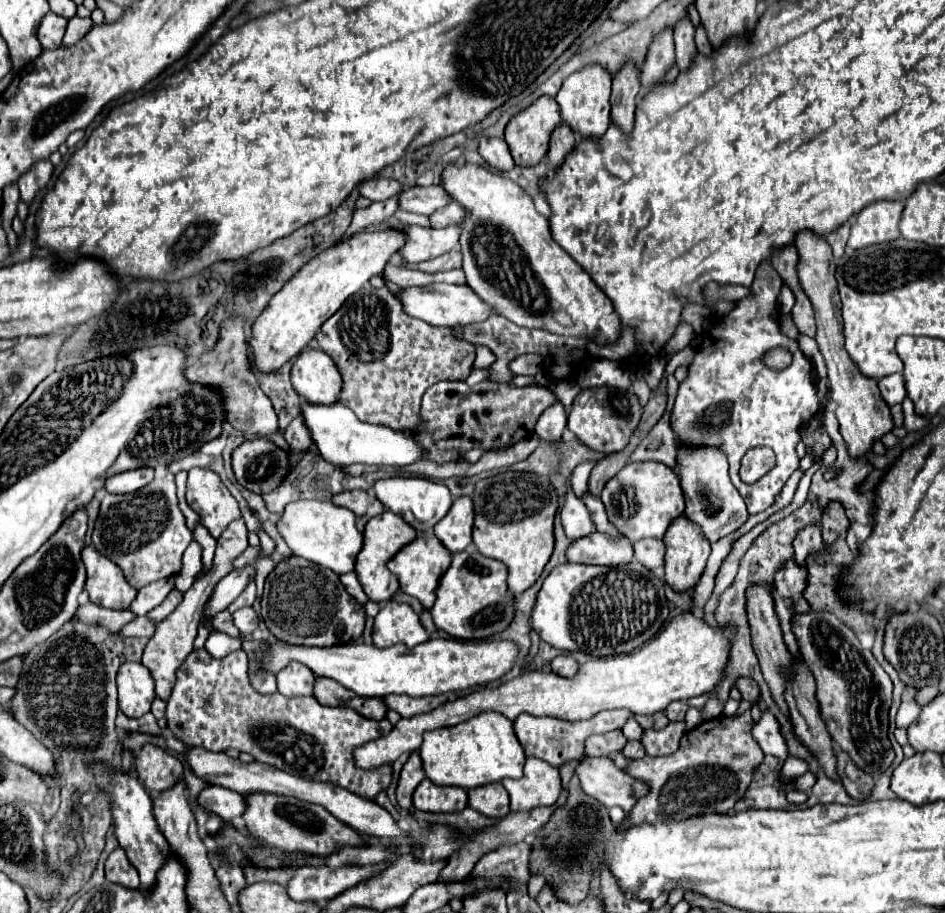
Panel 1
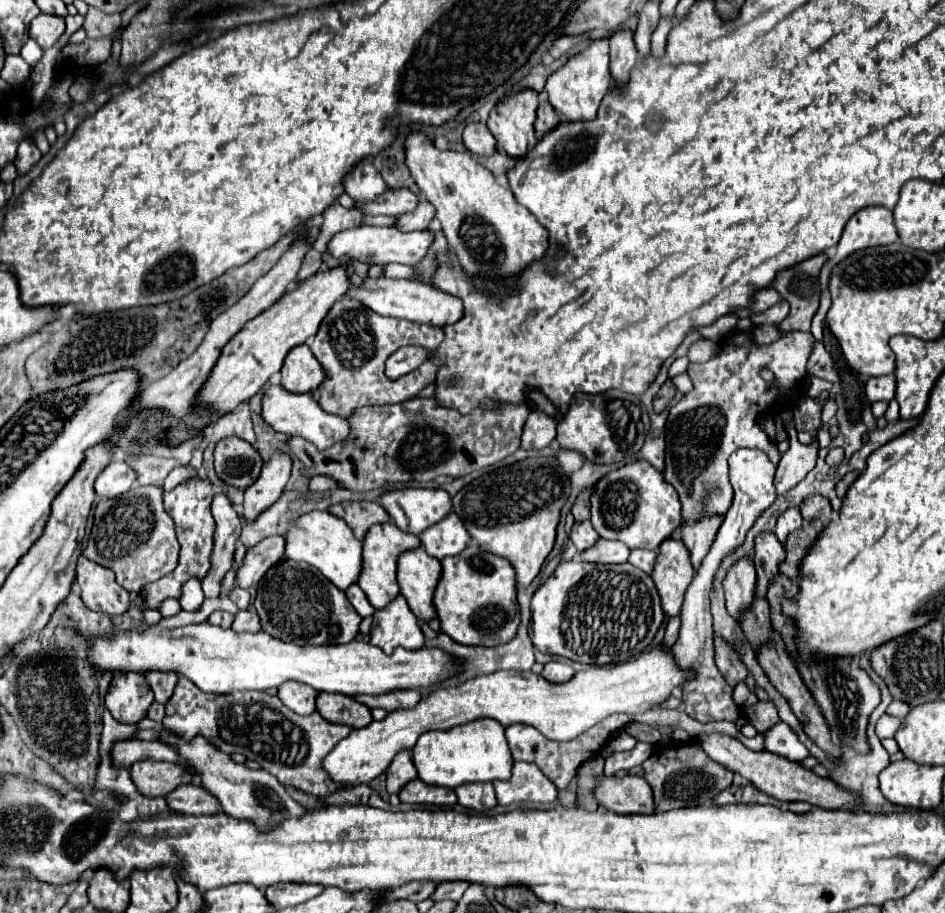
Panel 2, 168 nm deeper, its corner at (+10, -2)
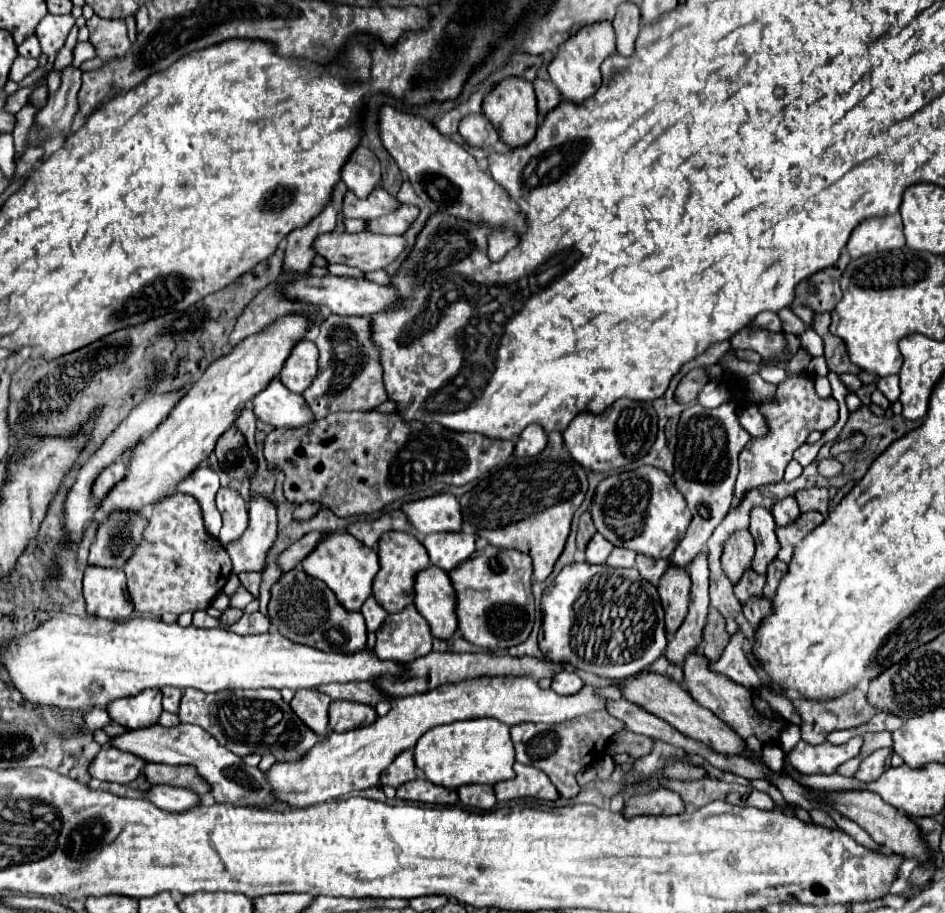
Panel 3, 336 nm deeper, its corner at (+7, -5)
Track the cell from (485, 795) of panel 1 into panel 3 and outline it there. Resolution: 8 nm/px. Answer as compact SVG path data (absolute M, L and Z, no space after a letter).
M462 785L458 789L460 801L468 807L476 809L494 809L496 805L496 795L492 785Z

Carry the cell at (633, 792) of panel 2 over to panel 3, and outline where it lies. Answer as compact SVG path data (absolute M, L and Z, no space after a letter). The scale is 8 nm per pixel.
M658 787L640 797L630 797L624 807L626 817L638 815L680 815L684 813L684 801L678 793Z

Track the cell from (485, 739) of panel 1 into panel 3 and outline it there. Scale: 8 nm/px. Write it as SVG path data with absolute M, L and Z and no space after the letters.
M468 719L428 729L414 747L416 769L424 779L458 789L470 783L498 783L514 777L514 747L510 727L496 719Z

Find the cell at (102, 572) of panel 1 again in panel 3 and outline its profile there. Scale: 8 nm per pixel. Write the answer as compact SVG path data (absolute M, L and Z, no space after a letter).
M88 565L84 571L84 599L88 615L120 621L134 611L126 597L126 577L122 569Z

